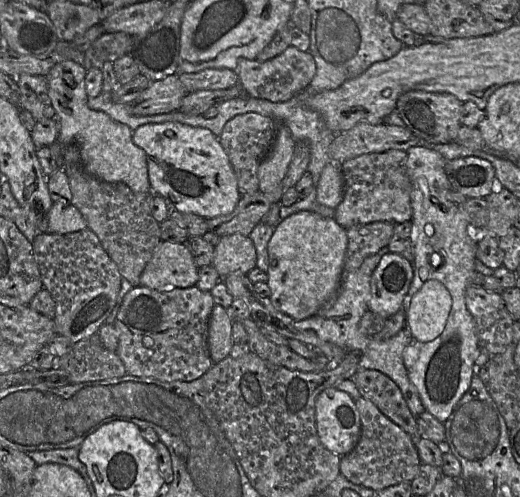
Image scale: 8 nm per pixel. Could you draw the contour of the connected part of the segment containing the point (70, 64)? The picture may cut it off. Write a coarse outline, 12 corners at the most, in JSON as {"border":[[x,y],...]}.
{"border":[[86,69],[46,75],[58,142],[85,170],[151,193],[133,130],[88,106]]}

